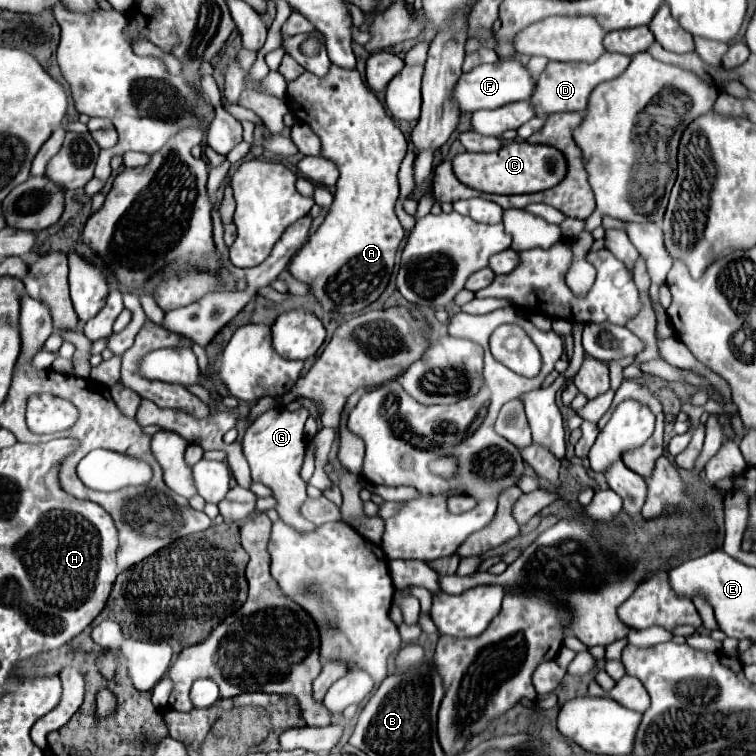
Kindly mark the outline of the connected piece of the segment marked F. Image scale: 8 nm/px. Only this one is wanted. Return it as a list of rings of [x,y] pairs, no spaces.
[[[499,59],[493,65],[479,65],[469,73],[463,73],[453,95],[463,113],[474,113],[477,110],[497,109],[503,105],[520,100],[529,100],[537,85],[529,69],[517,59]]]

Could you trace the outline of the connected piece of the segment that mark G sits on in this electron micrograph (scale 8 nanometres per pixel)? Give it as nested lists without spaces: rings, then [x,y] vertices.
[[[279,407],[279,409],[265,411],[249,425],[241,443],[243,455],[251,467],[251,479],[255,483],[263,483],[273,491],[273,497],[279,501],[277,513],[281,515],[281,519],[303,533],[315,531],[315,525],[301,515],[301,505],[307,499],[307,483],[299,475],[305,459],[305,449],[307,449],[307,441],[303,433],[307,415],[309,415],[307,409],[287,411],[285,407]]]

